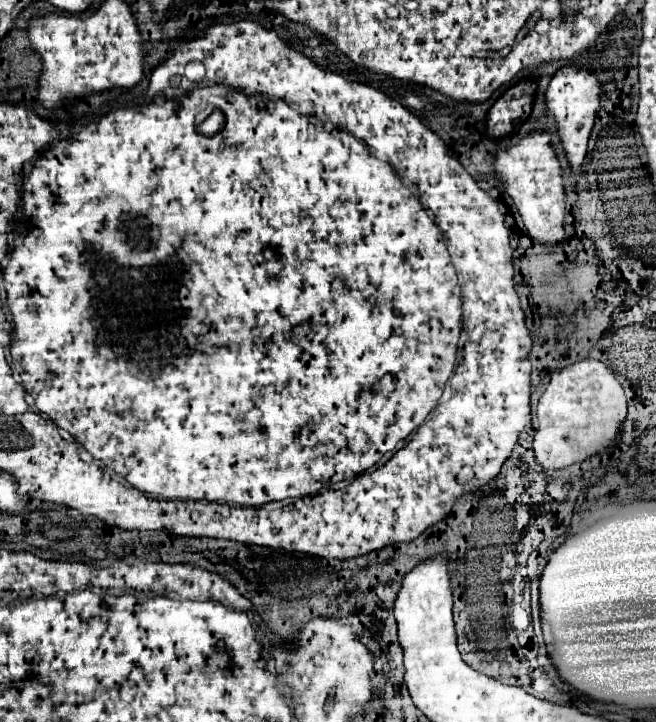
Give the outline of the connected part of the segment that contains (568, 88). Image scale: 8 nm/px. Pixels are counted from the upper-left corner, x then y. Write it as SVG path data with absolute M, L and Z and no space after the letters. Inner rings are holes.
M560 68L548 88L546 88L546 110L552 114L556 126L558 126L558 136L562 136L562 146L566 152L566 160L572 168L572 176L578 178L582 172L582 162L586 156L586 144L590 138L590 130L594 126L596 112L600 110L600 84L598 80L586 70L586 68Z

